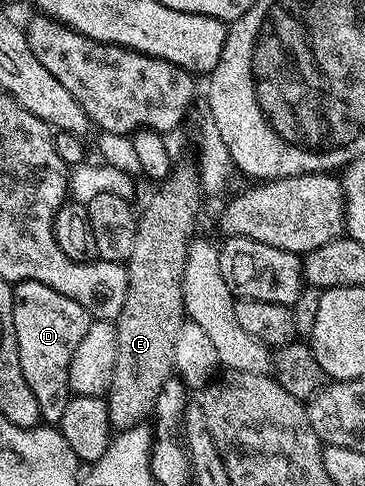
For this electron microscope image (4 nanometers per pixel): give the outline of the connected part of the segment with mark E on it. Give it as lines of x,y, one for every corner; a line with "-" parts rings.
177,166
168,178
157,186
160,188
149,197
144,212
139,212
136,221
134,249
130,252
126,264
126,301
122,305
122,313
114,321
118,329
118,354
114,356
114,377
110,381
110,389
106,396
110,425
116,433
143,424
155,412
158,393
162,393
162,385
166,385
166,381
176,370
175,350
179,334
186,322
182,273
188,256
188,244
197,234
196,218
200,215
200,195
202,196
197,168
179,167

